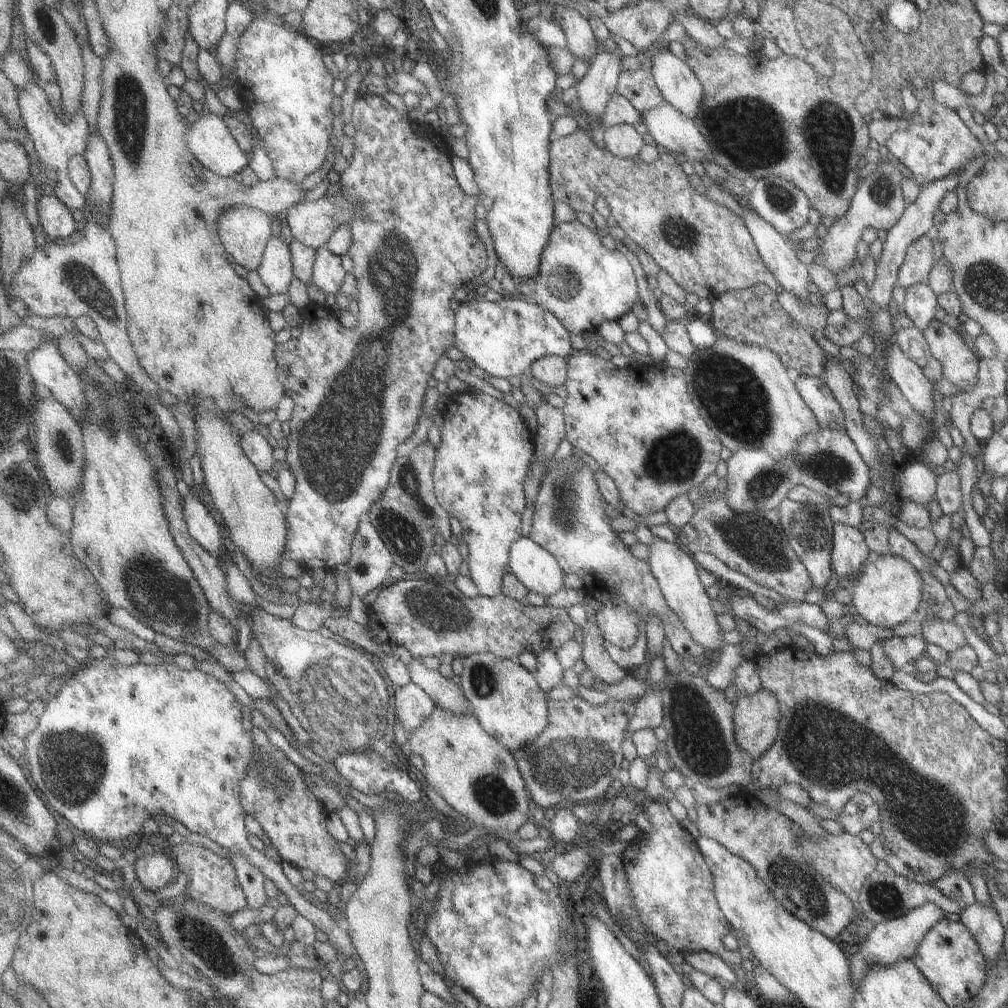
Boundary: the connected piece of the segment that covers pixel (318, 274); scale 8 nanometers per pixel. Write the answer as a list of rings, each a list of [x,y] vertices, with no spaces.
[[[327,246],[319,249],[313,283],[326,295],[339,294],[348,274],[342,264],[342,256],[332,254]]]

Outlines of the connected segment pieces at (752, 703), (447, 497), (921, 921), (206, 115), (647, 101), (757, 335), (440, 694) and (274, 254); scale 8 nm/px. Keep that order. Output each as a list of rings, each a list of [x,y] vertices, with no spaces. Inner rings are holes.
[[[766,690],[738,696],[733,706],[735,746],[752,760],[760,758],[775,744],[779,719],[778,702]]]
[[[474,390],[465,394],[450,395],[450,402],[444,410],[445,426],[443,442],[437,452],[437,463],[433,478],[439,502],[456,517],[464,527],[464,541],[468,544],[469,579],[474,594],[482,597],[496,597],[500,592],[502,574],[508,560],[508,550],[521,535],[521,515],[527,506],[524,478],[535,454],[534,434],[528,432],[524,420],[515,409],[503,400],[482,395]]]
[[[926,902],[917,908],[912,908],[903,916],[886,920],[872,928],[872,931],[868,934],[868,938],[866,938],[866,942],[864,942],[864,946],[862,946],[862,950],[851,960],[851,981],[853,982],[855,990],[858,990],[857,986],[862,981],[867,966],[870,963],[883,963],[884,965],[888,965],[899,959],[911,960],[916,953],[918,944],[928,933],[928,930],[936,922],[944,918],[944,910],[939,909],[934,902]]]
[[[206,110],[190,125],[188,148],[204,166],[223,177],[235,177],[250,166],[250,156],[240,148],[224,117]]]
[[[660,38],[645,54],[642,65],[620,74],[615,93],[624,96],[638,112],[664,103],[651,74],[651,54],[656,49],[668,49],[669,42]]]
[[[757,283],[746,289],[730,290],[712,302],[711,325],[719,335],[766,347],[780,358],[786,368],[793,367],[804,375],[824,377],[827,352],[813,338],[810,328],[801,326],[785,312],[772,288]]]
[[[414,657],[409,664],[412,682],[426,690],[438,707],[463,714],[470,713],[468,698],[460,685],[448,679],[440,670],[432,670],[424,660]]]
[[[274,237],[268,246],[265,262],[260,266],[259,275],[271,295],[286,295],[291,290],[296,277],[291,244],[292,240]]]

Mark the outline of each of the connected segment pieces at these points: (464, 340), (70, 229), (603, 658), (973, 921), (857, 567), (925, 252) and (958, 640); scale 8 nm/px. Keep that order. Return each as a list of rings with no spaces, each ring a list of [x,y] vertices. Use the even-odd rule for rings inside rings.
[[[506,294],[500,301],[471,299],[467,303],[462,303],[457,312],[456,347],[466,355],[467,362],[474,363],[490,377],[508,379],[527,374],[536,360],[547,355],[568,358],[573,350],[570,337],[571,334],[554,314],[519,295],[512,297]]]
[[[56,194],[40,196],[38,214],[40,224],[47,236],[53,240],[58,238],[74,240],[83,232],[80,223],[74,218],[74,212]]]
[[[594,617],[587,618],[582,630],[584,640],[582,640],[581,659],[586,664],[587,669],[601,682],[615,684],[632,675],[630,671],[620,668],[609,656]]]
[[[990,900],[988,904],[976,902],[963,910],[960,915],[961,922],[968,928],[979,945],[989,971],[1003,950],[1003,943],[1007,934],[1004,924],[998,916],[994,900]]]
[[[841,523],[833,524],[831,562],[832,571],[839,578],[852,580],[869,561],[871,552],[864,534],[857,528]]]
[[[920,236],[914,240],[904,258],[904,263],[898,270],[896,276],[895,288],[908,289],[912,284],[928,284],[928,276],[934,265],[936,258],[933,250],[933,243],[928,236]]]
[[[937,617],[920,620],[922,637],[927,644],[942,647],[948,654],[965,646],[963,628],[952,621],[944,621]]]

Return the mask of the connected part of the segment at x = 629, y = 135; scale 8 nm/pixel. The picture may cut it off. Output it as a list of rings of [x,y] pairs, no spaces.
[[[619,123],[604,128],[604,146],[614,157],[636,157],[643,145],[643,136],[636,132],[634,125]]]

